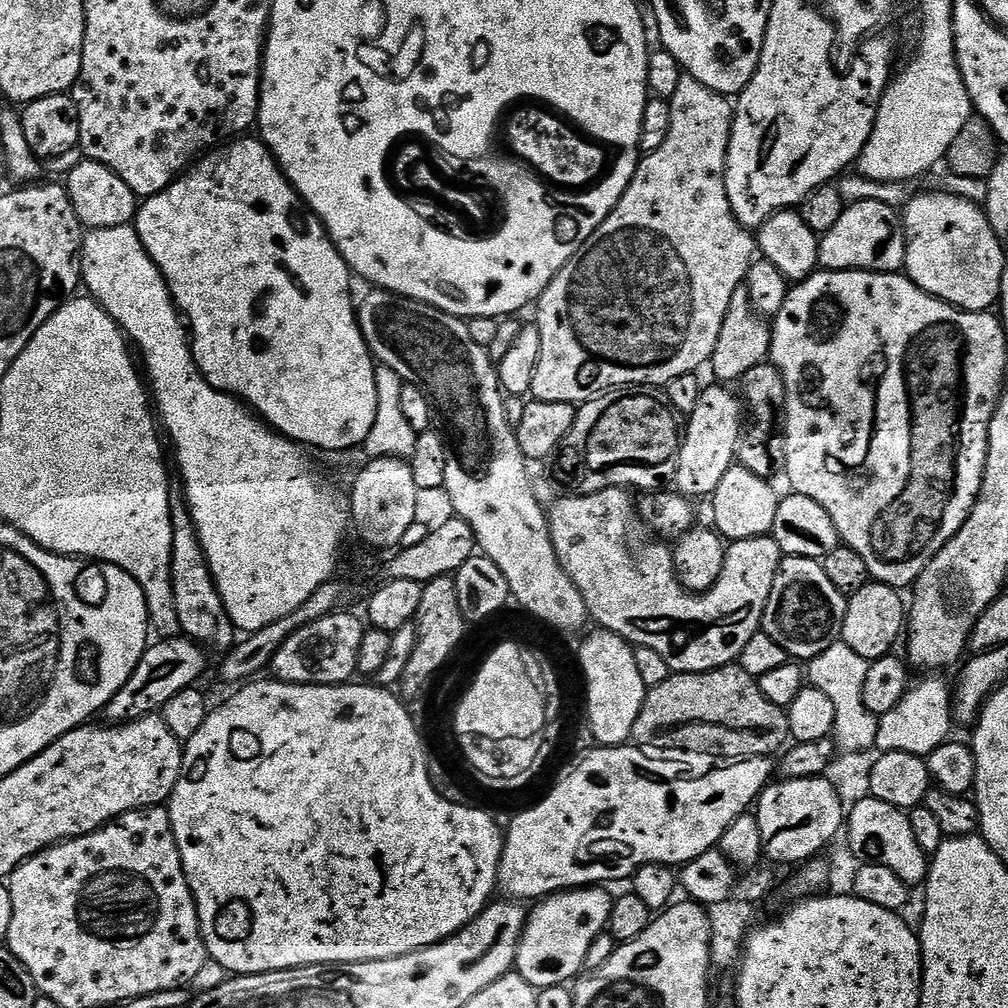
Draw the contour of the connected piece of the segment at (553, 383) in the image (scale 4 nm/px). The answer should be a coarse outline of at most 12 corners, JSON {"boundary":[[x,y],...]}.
{"boundary":[[681,75],[670,134],[548,284],[531,395],[667,386],[758,252],[733,105]]}

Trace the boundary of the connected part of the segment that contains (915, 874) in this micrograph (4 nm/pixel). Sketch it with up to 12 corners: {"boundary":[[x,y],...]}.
{"boundary":[[867,798],[851,805],[846,836],[861,861],[905,885],[928,879],[907,811]]}

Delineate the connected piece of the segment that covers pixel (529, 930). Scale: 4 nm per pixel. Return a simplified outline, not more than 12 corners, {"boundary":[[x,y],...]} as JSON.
{"boundary":[[604,886],[565,890],[531,909],[515,971],[531,988],[581,975],[605,935]]}

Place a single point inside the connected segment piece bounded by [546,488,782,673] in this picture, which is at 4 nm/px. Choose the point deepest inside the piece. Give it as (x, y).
(633, 592)

